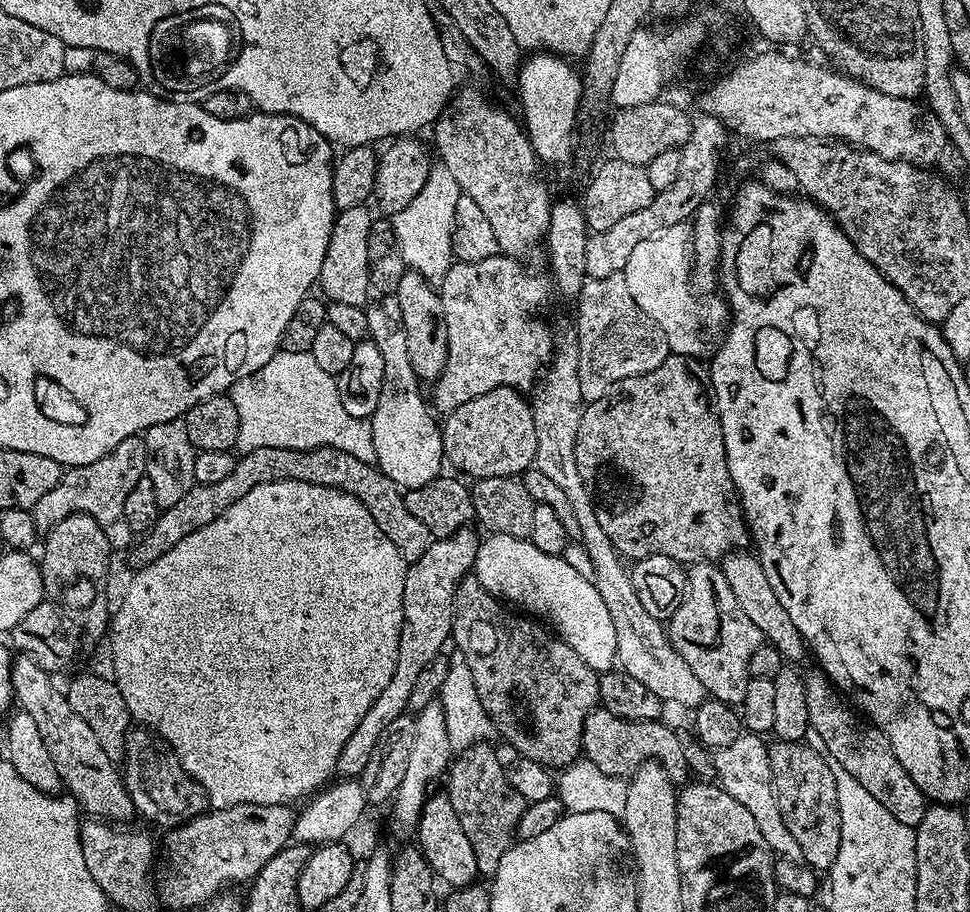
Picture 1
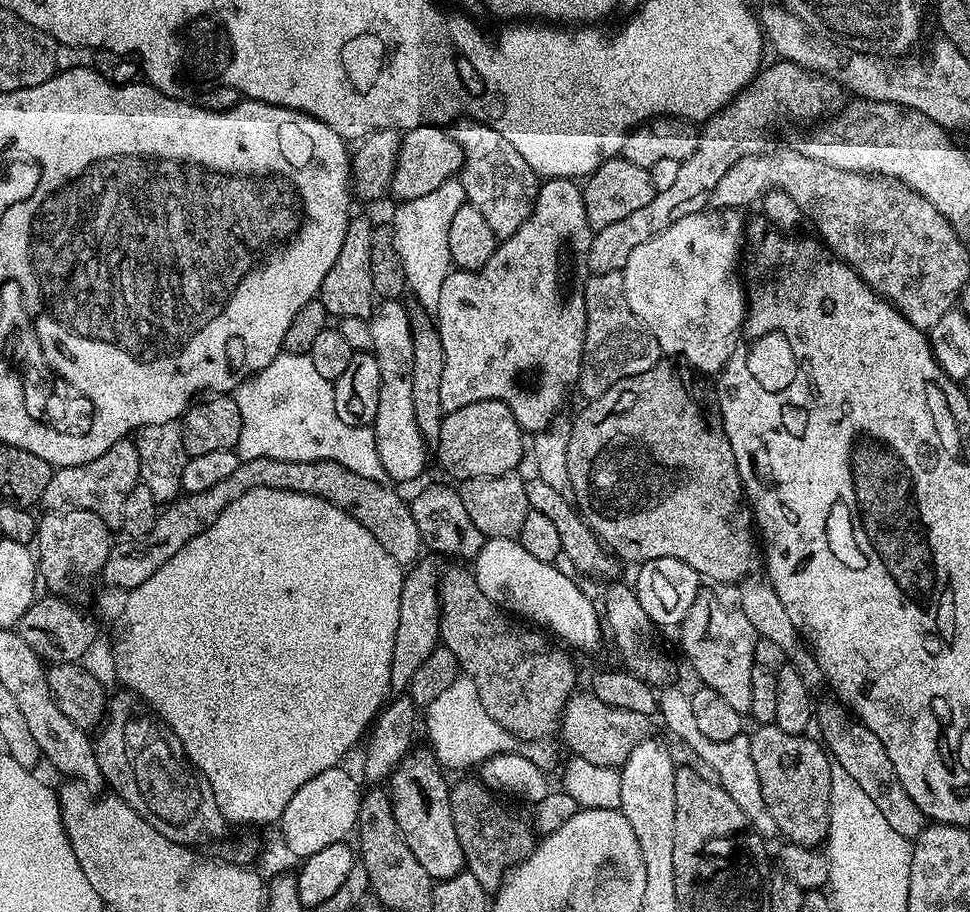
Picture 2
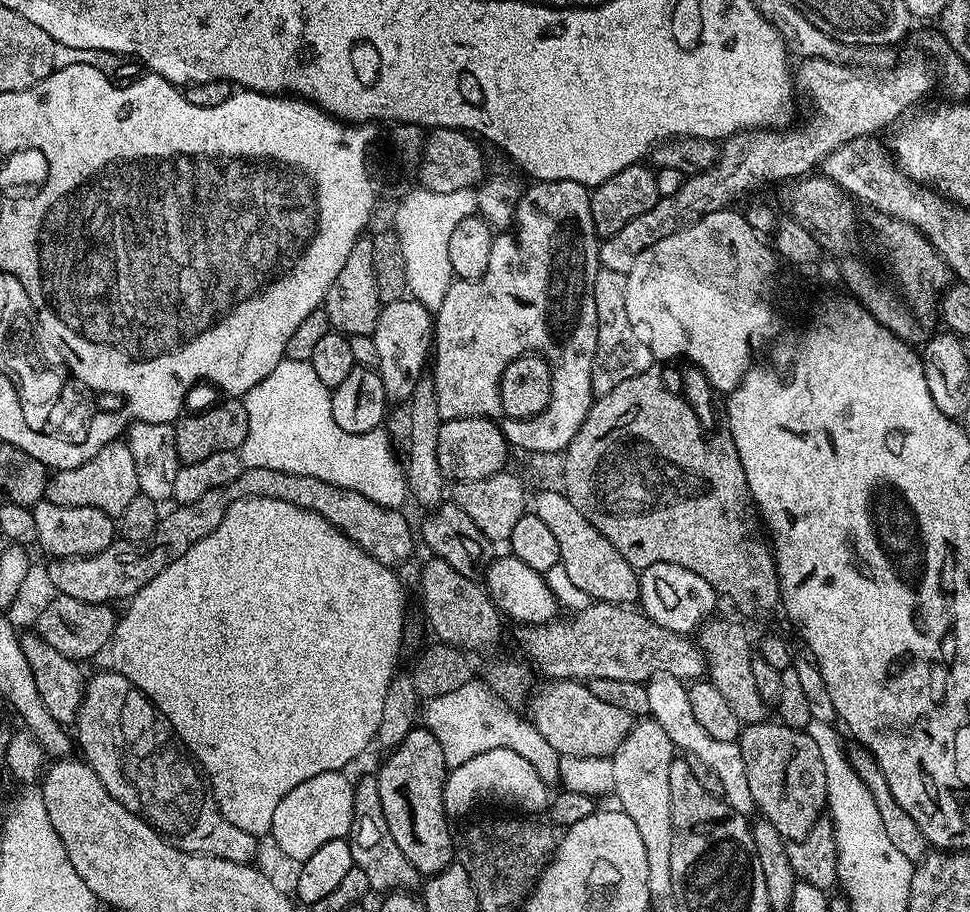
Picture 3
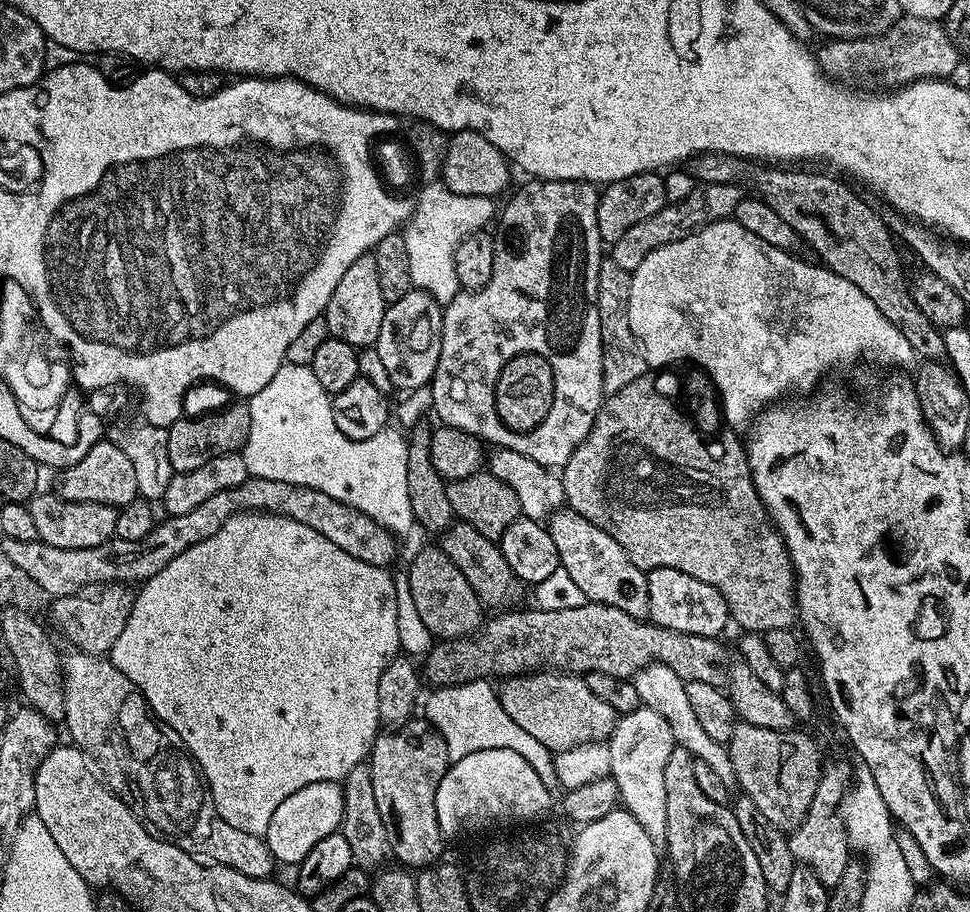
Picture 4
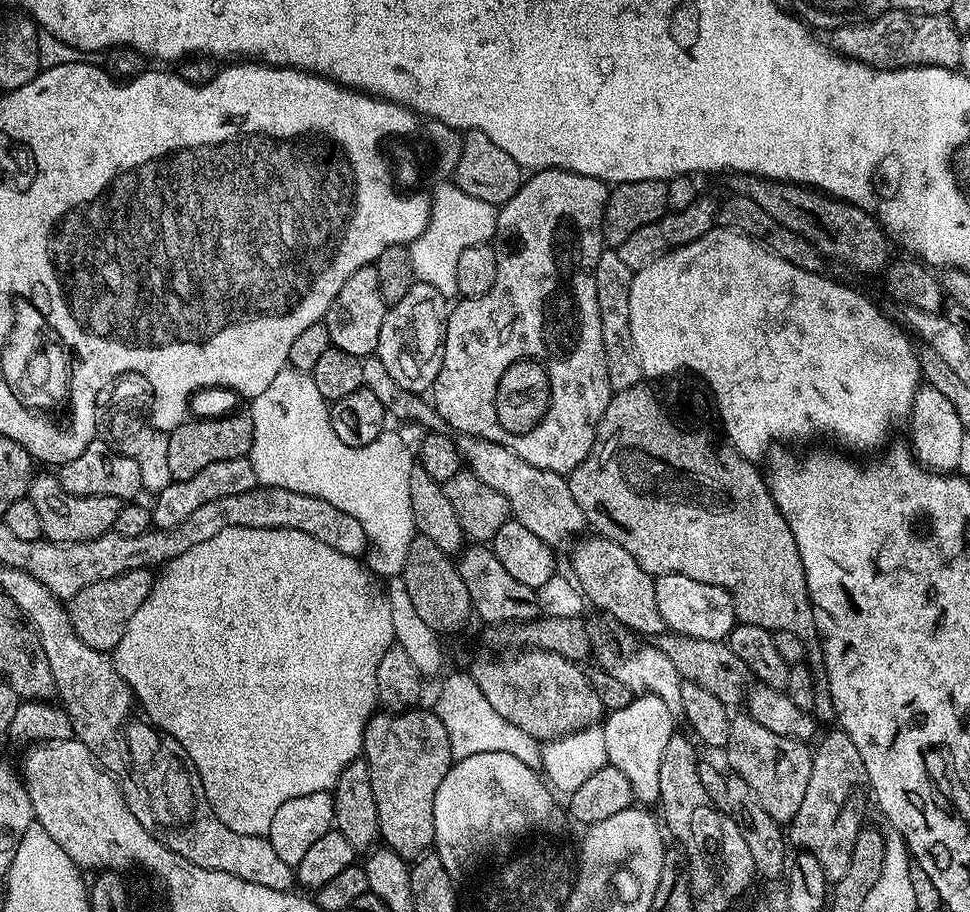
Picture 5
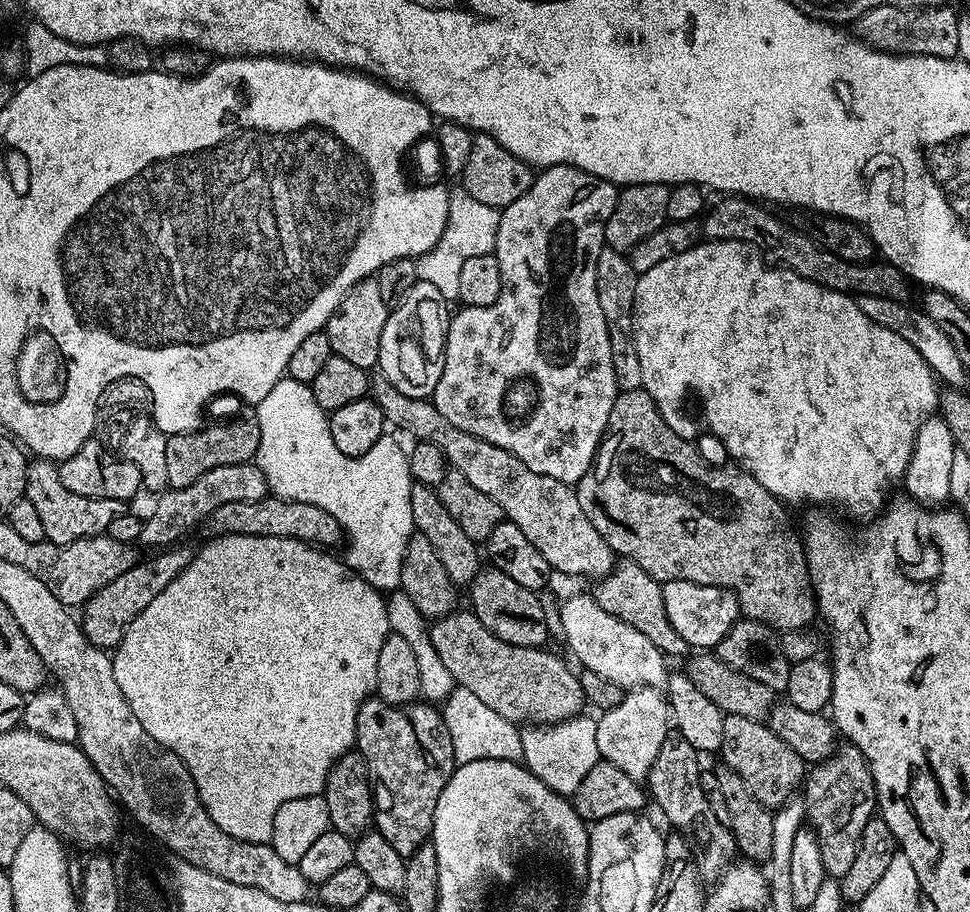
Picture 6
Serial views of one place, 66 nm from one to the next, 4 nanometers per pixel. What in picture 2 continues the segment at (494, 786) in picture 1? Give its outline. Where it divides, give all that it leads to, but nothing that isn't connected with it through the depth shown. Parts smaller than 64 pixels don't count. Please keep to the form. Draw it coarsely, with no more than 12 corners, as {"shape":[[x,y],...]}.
{"shape":[[479,779],[451,785],[464,867],[495,894],[538,840]]}

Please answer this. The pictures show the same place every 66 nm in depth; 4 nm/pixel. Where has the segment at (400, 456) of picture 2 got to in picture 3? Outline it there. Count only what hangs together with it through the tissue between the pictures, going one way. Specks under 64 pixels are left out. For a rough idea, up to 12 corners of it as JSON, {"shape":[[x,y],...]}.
{"shape":[[405,298],[372,331],[382,386],[407,401],[434,348],[434,316]]}

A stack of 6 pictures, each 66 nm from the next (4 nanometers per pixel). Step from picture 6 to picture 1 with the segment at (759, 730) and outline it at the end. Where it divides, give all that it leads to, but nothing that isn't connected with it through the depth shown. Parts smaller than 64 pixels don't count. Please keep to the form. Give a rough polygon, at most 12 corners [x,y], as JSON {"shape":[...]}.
{"shape":[[769,743],[772,785],[803,863],[827,873],[842,818],[833,765]]}

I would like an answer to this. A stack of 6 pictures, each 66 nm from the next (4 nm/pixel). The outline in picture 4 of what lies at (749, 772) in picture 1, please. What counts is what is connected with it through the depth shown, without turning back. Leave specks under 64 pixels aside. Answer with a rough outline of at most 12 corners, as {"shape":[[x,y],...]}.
{"shape":[[665,664],[632,677],[677,745],[735,785],[727,747],[702,730],[686,681]]}

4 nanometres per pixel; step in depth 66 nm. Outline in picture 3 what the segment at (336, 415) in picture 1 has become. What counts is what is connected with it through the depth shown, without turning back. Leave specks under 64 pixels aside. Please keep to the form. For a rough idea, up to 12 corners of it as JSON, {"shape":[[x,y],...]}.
{"shape":[[307,360],[242,397],[245,468],[409,499],[383,427],[350,434]]}

